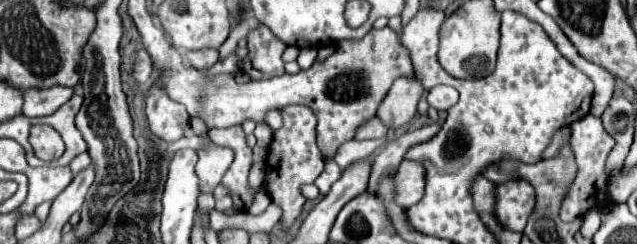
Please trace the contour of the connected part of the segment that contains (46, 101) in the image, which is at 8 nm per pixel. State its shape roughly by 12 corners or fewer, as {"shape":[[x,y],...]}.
{"shape":[[59,85],[23,94],[22,113],[44,117],[74,91]]}

